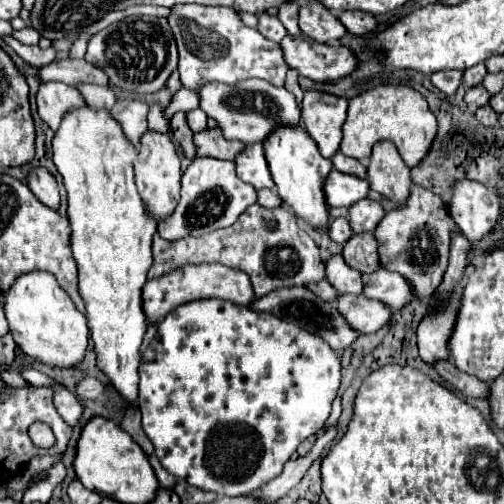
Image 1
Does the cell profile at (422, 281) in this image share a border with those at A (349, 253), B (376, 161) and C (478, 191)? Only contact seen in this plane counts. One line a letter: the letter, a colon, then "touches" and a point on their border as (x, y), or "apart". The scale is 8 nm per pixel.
A: touches (378, 247)
B: touches (408, 196)
C: touches (451, 217)

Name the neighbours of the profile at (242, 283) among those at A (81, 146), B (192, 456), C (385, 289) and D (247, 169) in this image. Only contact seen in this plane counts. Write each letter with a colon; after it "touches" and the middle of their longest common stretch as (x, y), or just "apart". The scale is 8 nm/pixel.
A: touches (142, 302)
B: touches (201, 299)
C: apart
D: apart

